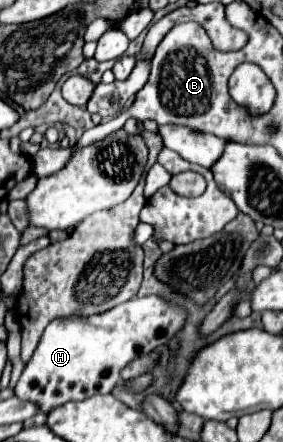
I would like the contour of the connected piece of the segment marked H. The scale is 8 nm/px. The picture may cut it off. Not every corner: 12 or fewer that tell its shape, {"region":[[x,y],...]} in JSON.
{"region":[[162,296],[46,326],[16,384],[50,412],[110,394],[186,310]]}

